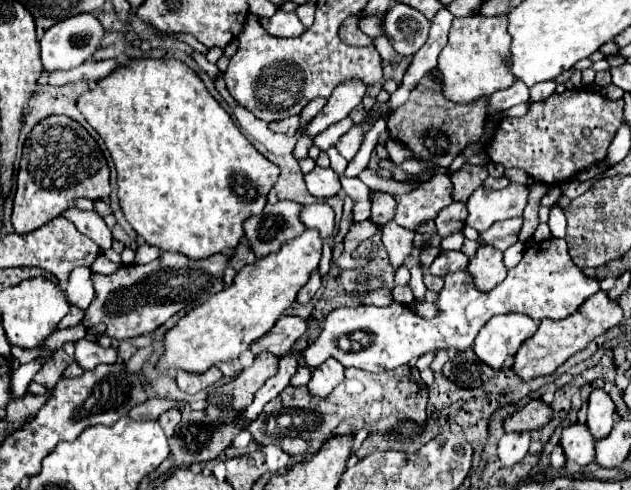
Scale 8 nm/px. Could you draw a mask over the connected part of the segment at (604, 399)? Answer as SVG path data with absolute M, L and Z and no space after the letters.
M593 390L587 408L587 428L595 440L609 436L615 424L615 404L605 390Z

